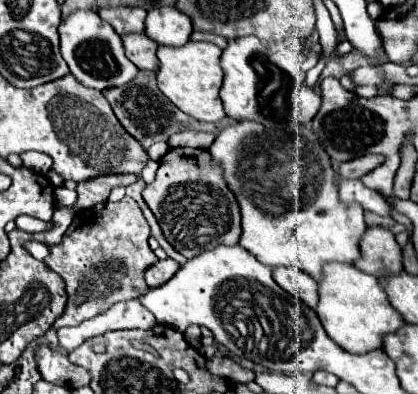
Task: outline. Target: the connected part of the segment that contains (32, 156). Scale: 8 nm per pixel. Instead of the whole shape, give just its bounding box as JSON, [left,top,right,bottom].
[21,152,53,174]

